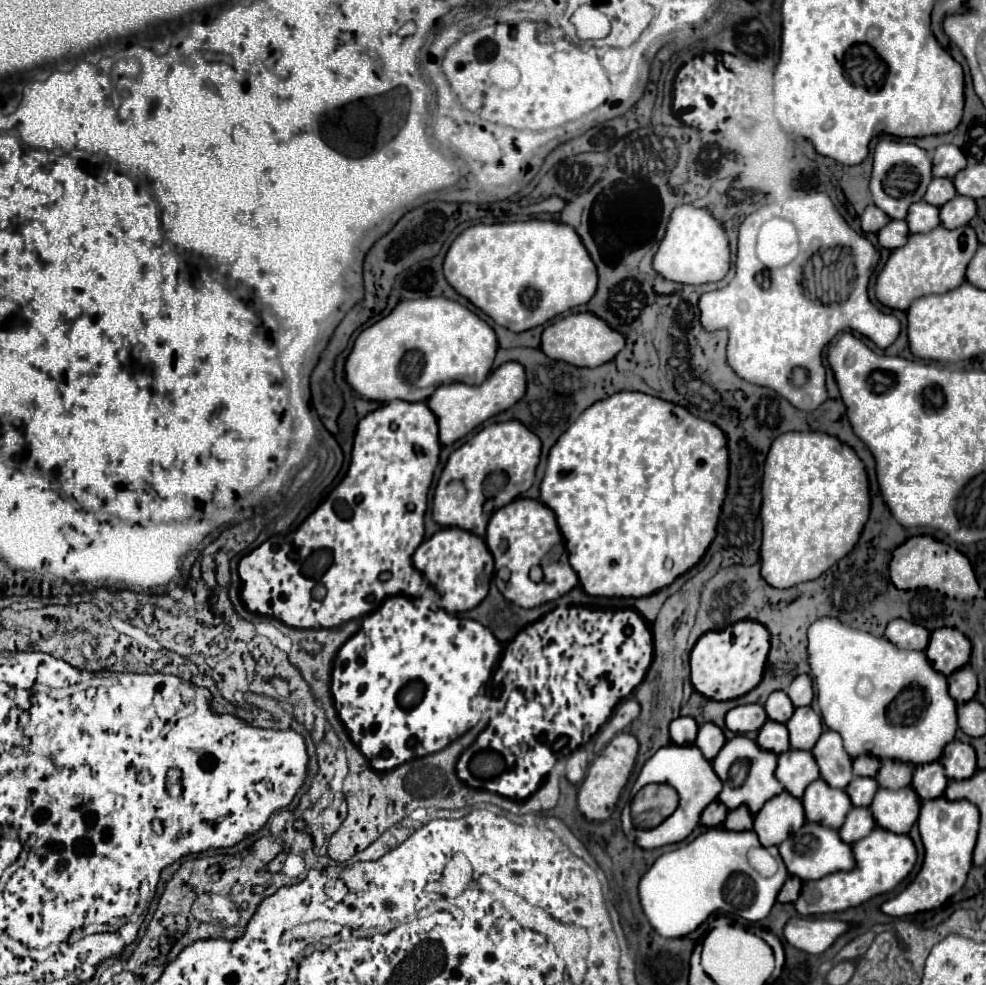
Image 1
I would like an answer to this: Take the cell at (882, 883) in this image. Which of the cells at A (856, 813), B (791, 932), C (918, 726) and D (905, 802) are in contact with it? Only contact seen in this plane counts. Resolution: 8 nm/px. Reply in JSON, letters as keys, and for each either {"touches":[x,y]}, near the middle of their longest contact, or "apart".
{"A":{"touches":[864,836]},"B":{"touches":[814,916]},"C":"apart","D":{"touches":[890,830]}}

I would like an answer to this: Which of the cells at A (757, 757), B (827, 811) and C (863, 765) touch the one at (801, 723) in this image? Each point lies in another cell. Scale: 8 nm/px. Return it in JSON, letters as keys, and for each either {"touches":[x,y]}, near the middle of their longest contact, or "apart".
{"A":"apart","B":"apart","C":"apart"}

